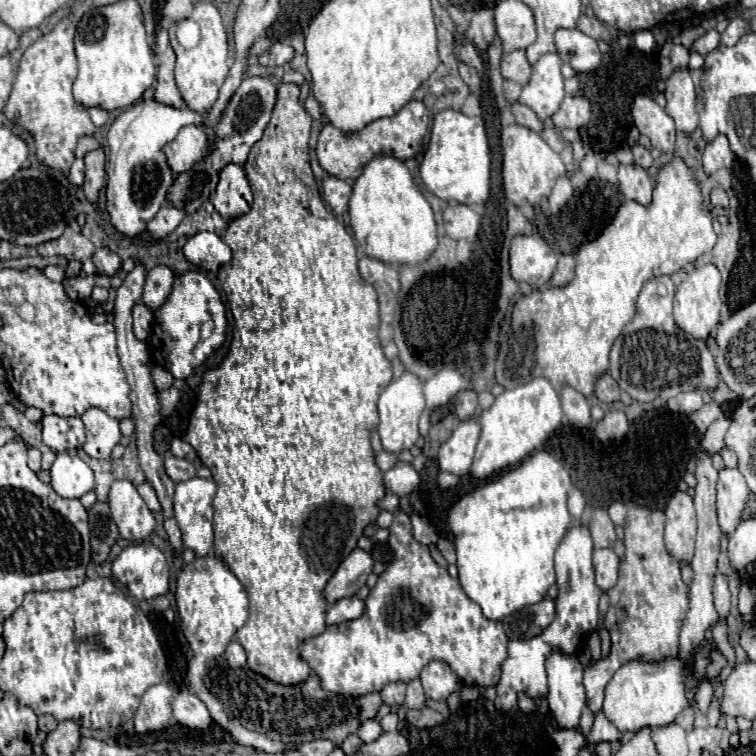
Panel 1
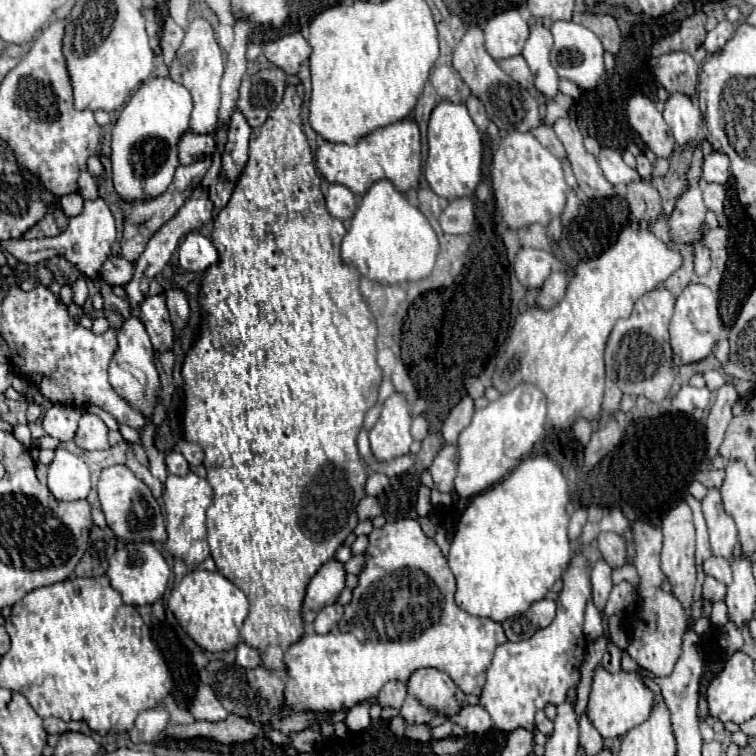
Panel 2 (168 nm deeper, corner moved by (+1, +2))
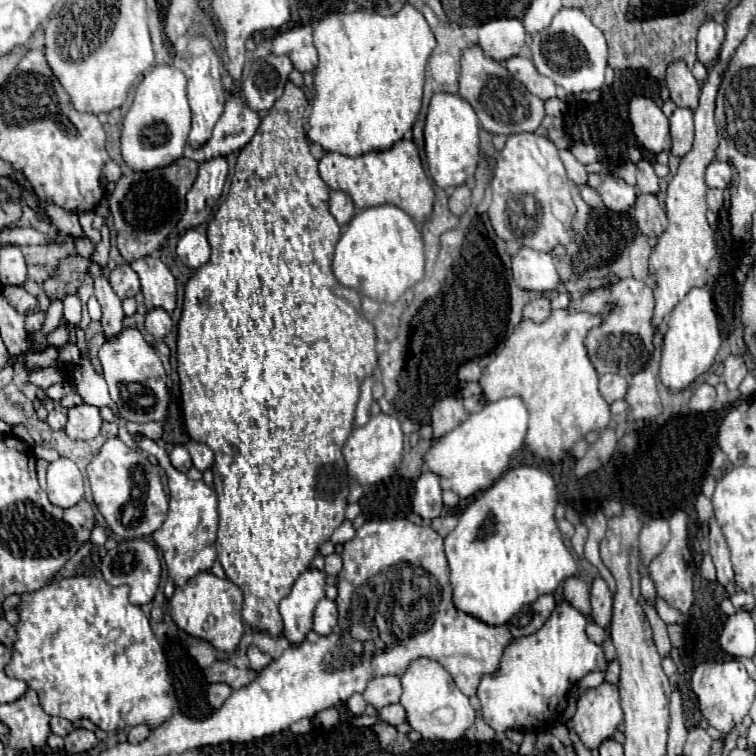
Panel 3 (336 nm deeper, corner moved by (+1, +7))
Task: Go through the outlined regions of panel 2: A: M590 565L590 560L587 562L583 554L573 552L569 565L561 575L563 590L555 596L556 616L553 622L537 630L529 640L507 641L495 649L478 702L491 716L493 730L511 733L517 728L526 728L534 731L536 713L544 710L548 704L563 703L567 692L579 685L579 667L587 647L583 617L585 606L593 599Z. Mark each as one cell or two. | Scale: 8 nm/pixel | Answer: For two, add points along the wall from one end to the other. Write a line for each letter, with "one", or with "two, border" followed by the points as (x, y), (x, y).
A: one

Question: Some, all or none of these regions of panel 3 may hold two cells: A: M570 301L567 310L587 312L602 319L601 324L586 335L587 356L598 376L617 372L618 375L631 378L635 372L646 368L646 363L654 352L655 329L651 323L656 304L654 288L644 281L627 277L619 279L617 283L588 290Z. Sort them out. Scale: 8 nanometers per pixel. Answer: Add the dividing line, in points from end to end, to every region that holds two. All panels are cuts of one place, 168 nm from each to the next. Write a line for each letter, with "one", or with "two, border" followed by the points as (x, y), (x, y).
A: one

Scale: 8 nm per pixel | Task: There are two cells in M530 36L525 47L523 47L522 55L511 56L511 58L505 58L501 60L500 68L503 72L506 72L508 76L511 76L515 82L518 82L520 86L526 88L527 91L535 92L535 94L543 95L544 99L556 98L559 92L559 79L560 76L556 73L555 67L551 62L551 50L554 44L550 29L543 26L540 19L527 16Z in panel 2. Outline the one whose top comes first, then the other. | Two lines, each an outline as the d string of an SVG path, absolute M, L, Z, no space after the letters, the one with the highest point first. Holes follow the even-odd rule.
M527 16L530 36L522 50L522 56L534 79L534 92L542 94L544 99L556 98L559 92L560 76L551 62L551 50L554 44L550 29L543 26L540 19Z
M522 55L505 58L499 63L501 70L506 72L508 76L511 76L515 82L518 82L518 84L526 88L527 91L534 92L534 79L529 65L527 65Z

